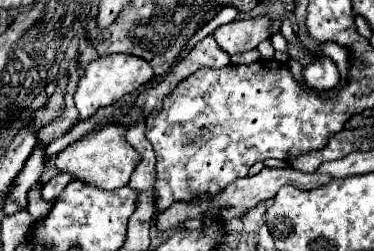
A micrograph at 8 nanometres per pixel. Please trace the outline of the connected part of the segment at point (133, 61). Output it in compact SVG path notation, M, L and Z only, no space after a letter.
M106 55L106 57L98 57L98 59L90 61L86 71L84 71L84 77L80 79L78 89L74 93L74 103L80 111L80 121L92 117L96 113L96 109L112 105L112 103L120 101L124 95L134 93L136 89L146 85L150 79L154 79L154 71L148 65L148 61L144 61L142 57Z

